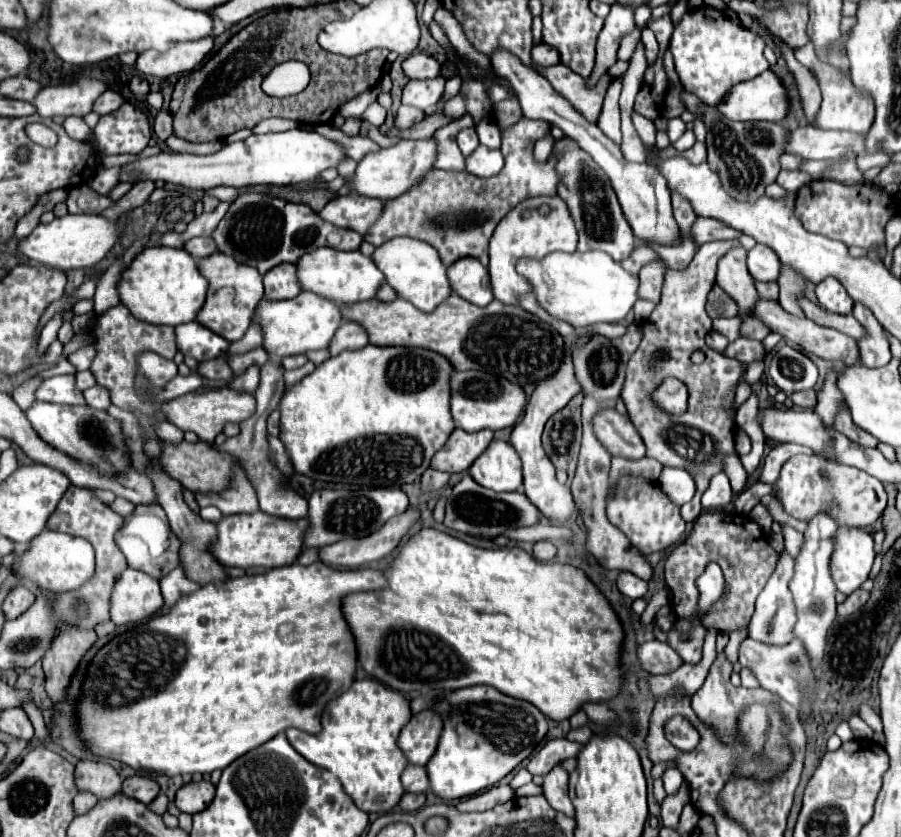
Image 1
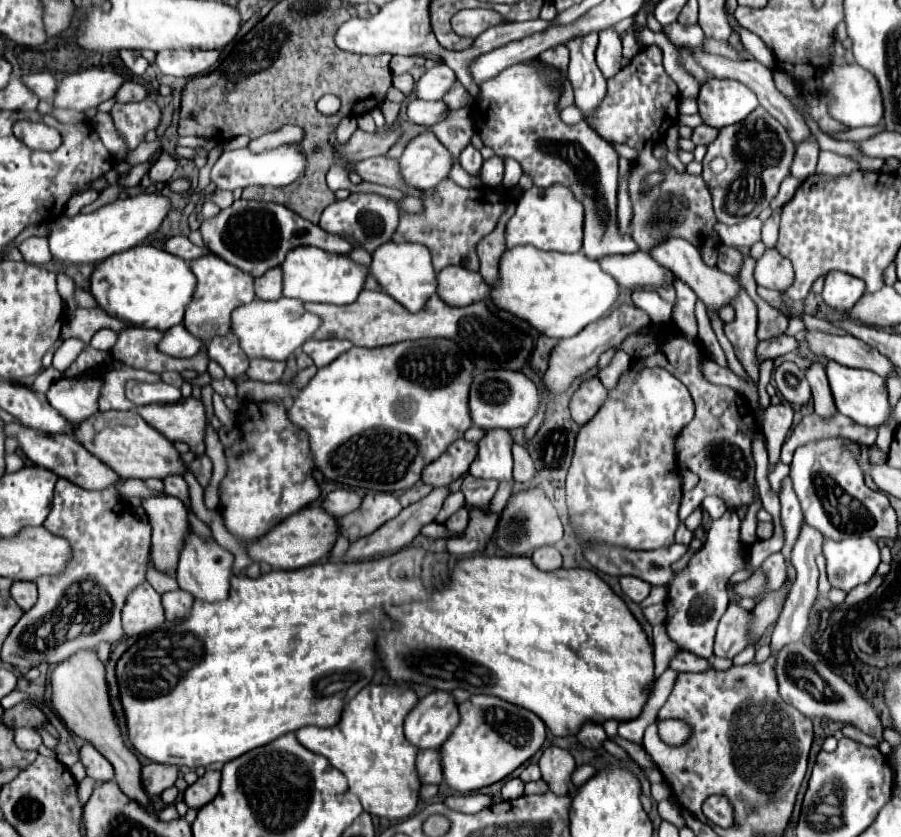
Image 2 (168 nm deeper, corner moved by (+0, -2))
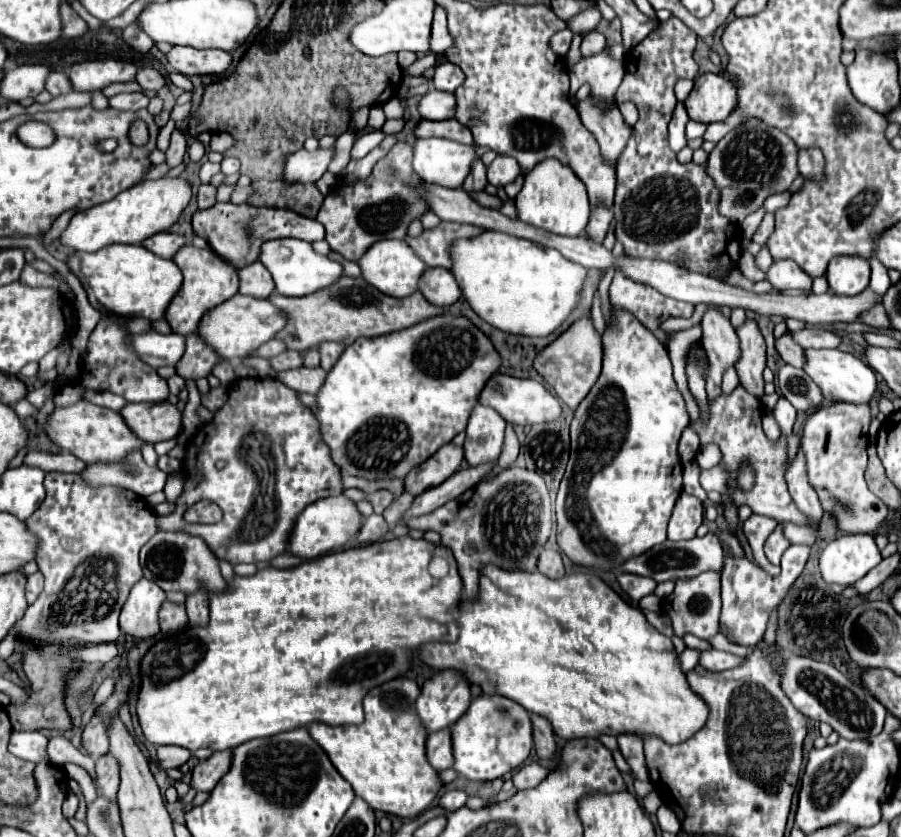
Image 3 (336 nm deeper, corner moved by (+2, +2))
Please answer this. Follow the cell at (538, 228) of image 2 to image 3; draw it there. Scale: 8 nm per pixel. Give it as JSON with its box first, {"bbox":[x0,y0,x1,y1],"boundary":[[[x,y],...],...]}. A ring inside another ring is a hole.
{"bbox":[516,159,590,237],"boundary":[[[546,159],[538,163],[530,171],[530,175],[524,177],[524,187],[516,195],[516,209],[520,221],[544,229],[548,233],[566,235],[566,237],[584,235],[590,217],[590,205],[584,183],[574,175],[570,167],[564,167],[558,159]]]}

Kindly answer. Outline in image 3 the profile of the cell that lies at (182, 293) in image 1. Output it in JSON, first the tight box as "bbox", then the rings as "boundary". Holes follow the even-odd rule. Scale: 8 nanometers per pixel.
{"bbox":[68,245,182,319],"boundary":[[[110,245],[96,253],[74,253],[68,259],[68,267],[82,281],[94,309],[120,317],[162,319],[166,307],[182,287],[178,265],[172,259],[154,255],[142,245]]]}

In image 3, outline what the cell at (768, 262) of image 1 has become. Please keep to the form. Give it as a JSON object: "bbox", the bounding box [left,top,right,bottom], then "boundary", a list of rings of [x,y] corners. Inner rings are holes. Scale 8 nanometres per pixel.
{"bbox":[766,259,812,291],"boundary":[[[778,259],[770,265],[766,271],[766,279],[772,283],[778,291],[790,291],[790,289],[810,289],[812,279],[790,259]]]}

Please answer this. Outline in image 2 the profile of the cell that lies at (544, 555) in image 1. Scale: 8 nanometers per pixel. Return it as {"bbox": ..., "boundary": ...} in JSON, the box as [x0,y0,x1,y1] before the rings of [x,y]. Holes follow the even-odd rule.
{"bbox":[530,547,562,571],"boundary":[[[540,547],[532,553],[530,559],[542,571],[556,571],[562,567],[562,555],[556,547]]]}

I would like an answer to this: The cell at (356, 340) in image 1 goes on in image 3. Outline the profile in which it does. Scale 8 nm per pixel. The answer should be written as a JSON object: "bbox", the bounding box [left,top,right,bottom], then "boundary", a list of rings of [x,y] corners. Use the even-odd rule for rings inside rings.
{"bbox":[318,341,344,371],"boundary":[[[326,341],[326,343],[320,343],[318,345],[318,351],[320,351],[320,367],[324,371],[330,371],[332,365],[338,361],[338,357],[342,355],[344,351],[344,345],[342,343],[334,343],[334,341]]]}

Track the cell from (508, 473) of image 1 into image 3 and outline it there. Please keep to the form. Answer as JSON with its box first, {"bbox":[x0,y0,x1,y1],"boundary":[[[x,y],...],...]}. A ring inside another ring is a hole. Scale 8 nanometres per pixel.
{"bbox":[464,405,506,467],"boundary":[[[476,405],[468,421],[464,441],[464,459],[468,465],[476,467],[496,463],[504,445],[504,429],[506,421],[492,407]]]}

